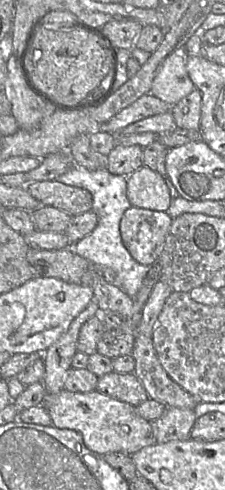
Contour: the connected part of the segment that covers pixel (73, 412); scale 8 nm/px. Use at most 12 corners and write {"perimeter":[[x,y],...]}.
{"perimeter":[[96,390],[46,393],[54,427],[100,455],[157,443],[134,406]]}

